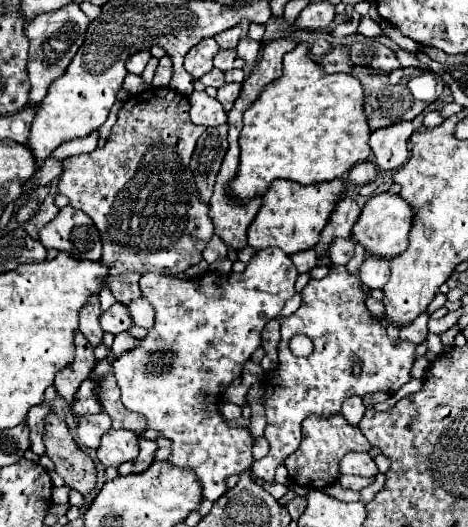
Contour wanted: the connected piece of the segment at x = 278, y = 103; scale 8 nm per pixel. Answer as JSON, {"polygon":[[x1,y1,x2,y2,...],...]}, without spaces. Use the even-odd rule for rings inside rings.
{"polygon":[[299,43,291,53,283,57,283,75,263,87,263,93,255,99,255,103,245,111,245,125,241,129,239,145,241,145,241,161,237,169,237,177,227,183,229,197,243,203,253,197,265,195,267,187,275,179,289,179,301,185,313,185,343,177,357,163,365,161,371,155,369,149,369,125,363,113,363,89,359,79,353,75,337,73,327,75,321,65,313,63,309,57,309,45]]}

